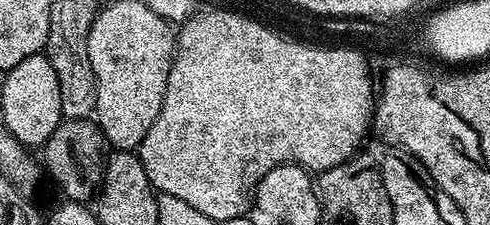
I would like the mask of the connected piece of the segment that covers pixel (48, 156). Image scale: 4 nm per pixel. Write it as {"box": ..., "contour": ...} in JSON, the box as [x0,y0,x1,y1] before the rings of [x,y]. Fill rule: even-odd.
{"box":[40,118,107,204],"contour":[[[93,118],[66,119],[59,123],[52,137],[48,137],[48,141],[40,148],[40,159],[44,164],[45,174],[54,178],[55,185],[72,203],[89,204],[97,196],[102,185],[102,173],[106,170],[107,158],[107,141]]]}

